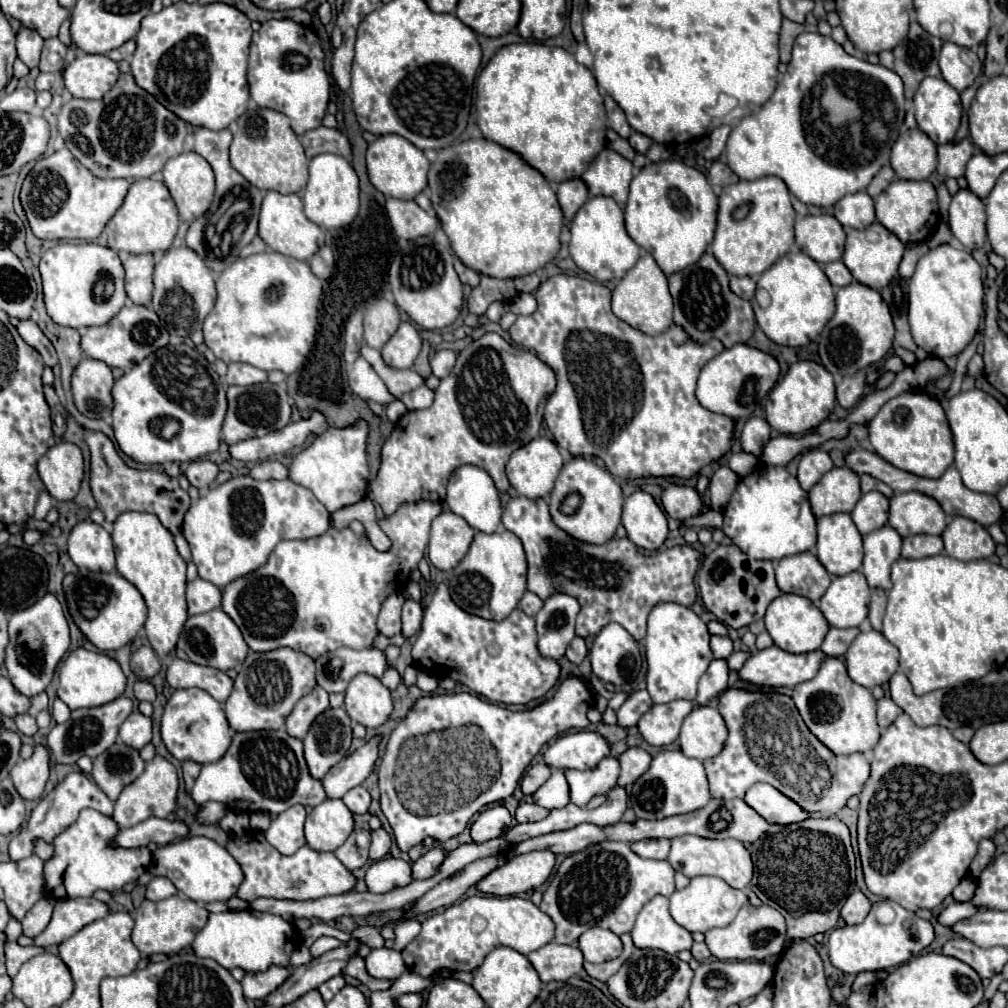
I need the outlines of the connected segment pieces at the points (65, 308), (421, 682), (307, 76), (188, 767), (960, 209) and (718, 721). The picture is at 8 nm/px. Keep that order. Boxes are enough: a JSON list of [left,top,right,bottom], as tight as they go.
[[40,243,126,329],[418,671,438,693],[248,19,330,135],[182,761,200,795],[948,189,986,251],[678,705,728,761]]

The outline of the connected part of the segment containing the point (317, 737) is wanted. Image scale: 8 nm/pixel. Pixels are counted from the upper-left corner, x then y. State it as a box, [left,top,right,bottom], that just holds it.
[304,709,352,779]

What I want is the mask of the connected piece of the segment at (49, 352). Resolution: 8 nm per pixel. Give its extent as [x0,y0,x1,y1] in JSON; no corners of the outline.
[17,323,58,369]

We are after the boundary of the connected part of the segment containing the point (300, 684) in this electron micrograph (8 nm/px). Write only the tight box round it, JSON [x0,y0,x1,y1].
[224,647,316,731]

